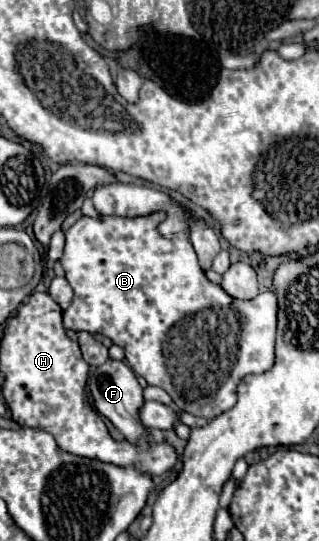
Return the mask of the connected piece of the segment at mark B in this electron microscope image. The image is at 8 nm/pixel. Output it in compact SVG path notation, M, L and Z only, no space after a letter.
M153 213L147 217L135 217L135 219L127 219L127 217L101 217L101 219L91 219L91 217L81 217L75 225L71 225L65 231L65 257L61 259L61 263L65 263L65 279L69 281L71 289L73 289L73 301L67 307L67 311L63 311L63 327L65 329L73 329L73 331L87 331L87 333L101 333L105 337L109 337L115 345L119 345L125 351L127 363L129 367L135 371L135 375L143 377L149 385L161 387L165 389L173 403L185 411L191 413L195 417L203 417L207 421L215 419L217 415L225 413L227 409L231 409L237 403L237 385L239 381L249 375L249 373L265 373L273 367L275 363L275 327L277 327L277 297L273 291L263 291L259 293L255 299L251 301L237 301L233 297L229 297L219 285L211 283L203 269L199 267L195 249L189 241L189 233L181 233L173 239L163 239L157 233L157 225L161 223L165 215L163 213Z

